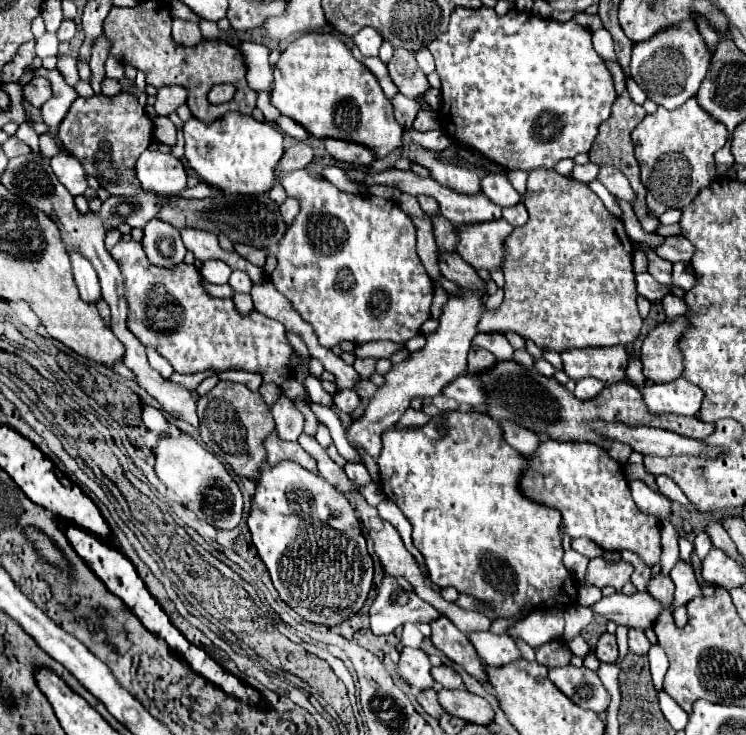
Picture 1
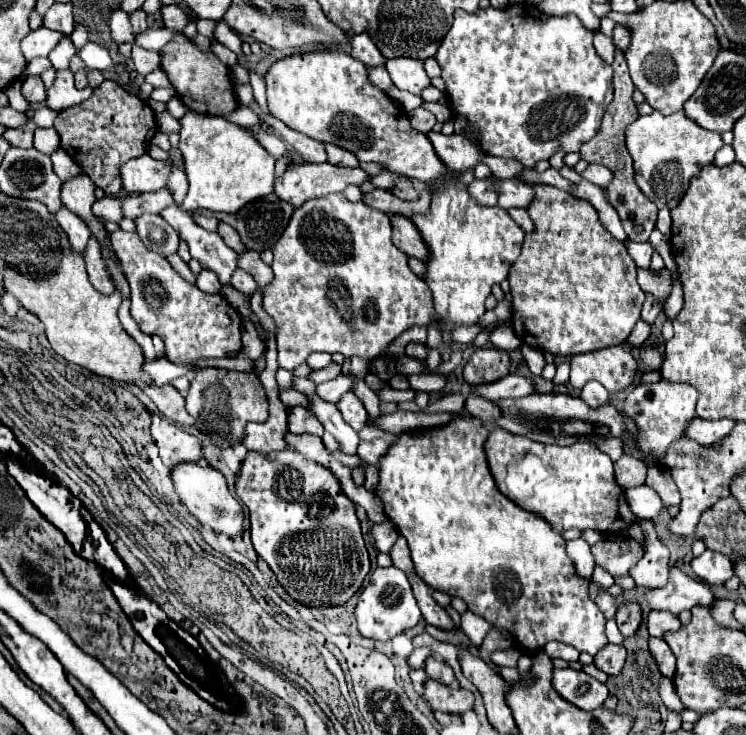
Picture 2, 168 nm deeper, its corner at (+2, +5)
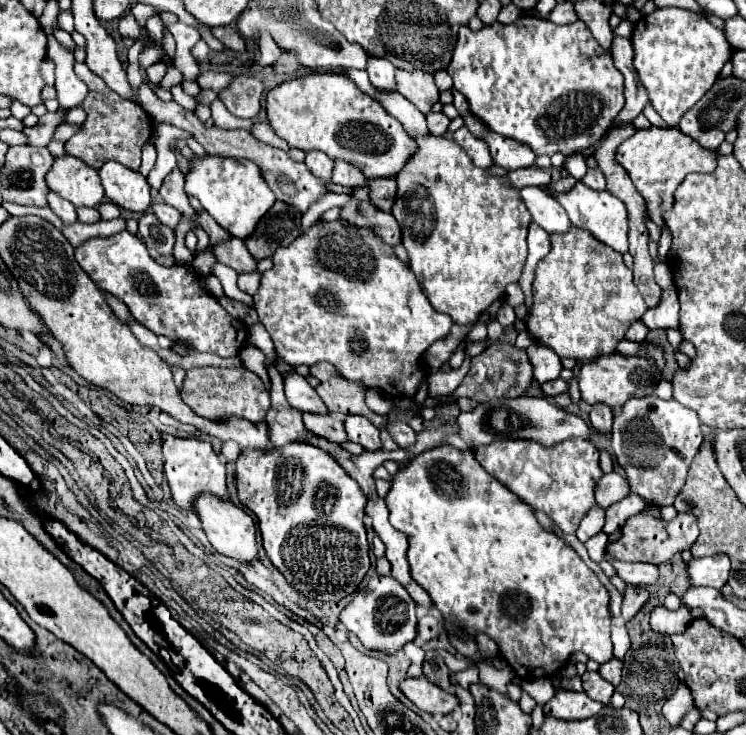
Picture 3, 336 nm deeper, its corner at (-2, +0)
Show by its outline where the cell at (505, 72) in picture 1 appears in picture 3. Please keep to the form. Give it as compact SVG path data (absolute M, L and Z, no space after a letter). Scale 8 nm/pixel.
M526 14L514 24L504 26L494 22L478 32L462 26L452 62L448 64L446 72L454 80L454 90L466 96L474 116L478 116L496 134L528 144L534 154L552 156L562 152L568 156L574 150L594 146L602 134L606 134L624 106L624 78L618 74L610 50L602 48L580 20L558 26L550 20Z

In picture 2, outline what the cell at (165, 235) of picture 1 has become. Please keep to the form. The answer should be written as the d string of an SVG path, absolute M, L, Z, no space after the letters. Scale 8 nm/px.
M144 213L142 217L138 217L136 233L142 239L142 243L146 245L146 249L154 253L168 257L178 251L180 237L178 233L174 233L174 229L170 229L170 225L166 225L166 221L162 221L160 215Z

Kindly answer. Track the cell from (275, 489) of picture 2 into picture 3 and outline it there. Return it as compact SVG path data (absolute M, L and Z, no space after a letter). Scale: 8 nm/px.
M292 442L272 450L242 450L236 460L236 482L240 502L258 518L268 558L294 590L322 602L336 602L358 590L370 568L366 528L362 522L368 498L358 482L354 482L328 452L304 442Z

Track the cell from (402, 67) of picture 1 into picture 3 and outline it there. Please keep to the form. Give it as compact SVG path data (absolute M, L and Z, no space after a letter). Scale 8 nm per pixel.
M396 70L396 84L398 92L406 100L410 100L422 114L428 114L440 98L440 92L434 84L434 76L424 70Z

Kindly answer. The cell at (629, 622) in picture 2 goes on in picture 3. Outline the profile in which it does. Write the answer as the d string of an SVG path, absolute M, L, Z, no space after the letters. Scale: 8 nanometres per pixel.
M628 586L624 590L624 602L622 602L622 618L628 622L648 600L648 590L642 586Z

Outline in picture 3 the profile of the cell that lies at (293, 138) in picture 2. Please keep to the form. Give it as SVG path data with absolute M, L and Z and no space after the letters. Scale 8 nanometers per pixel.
M308 152L306 154L306 162L308 170L316 176L316 178L322 178L322 180L330 180L332 178L332 170L334 170L334 160L330 160L326 154L322 152Z

